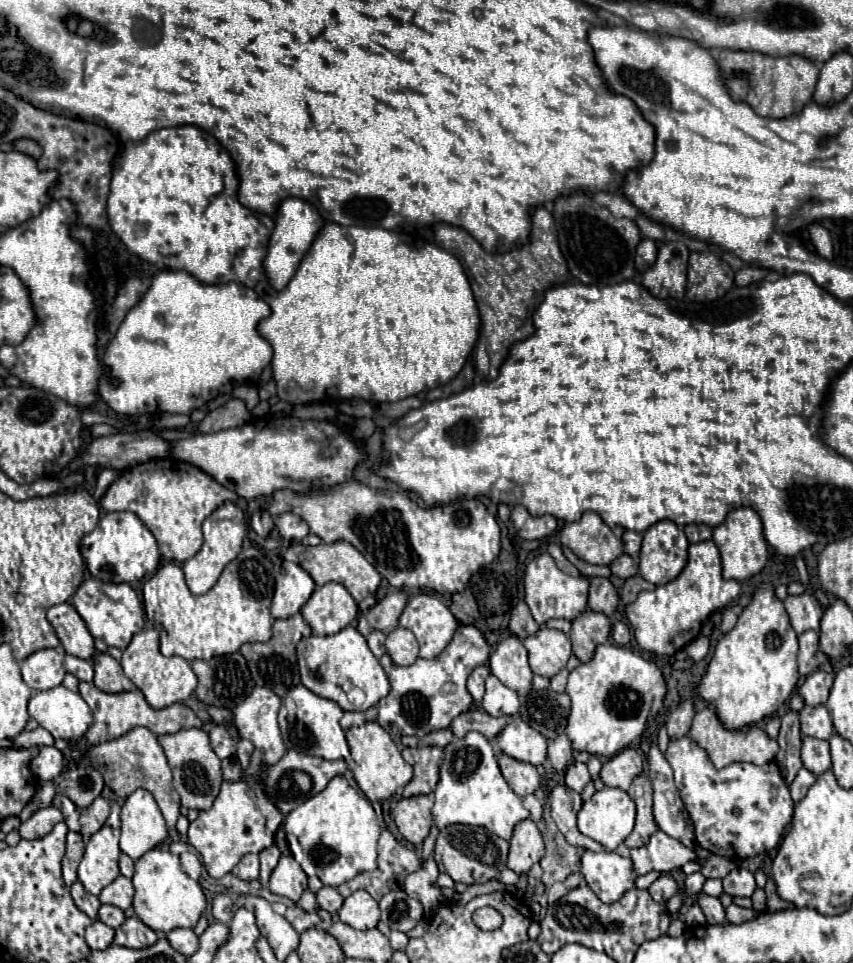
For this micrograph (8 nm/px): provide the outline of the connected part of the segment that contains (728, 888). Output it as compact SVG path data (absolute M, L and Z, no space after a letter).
M735 868L723 878L723 890L729 896L751 896L755 888L757 888L755 878L745 868Z

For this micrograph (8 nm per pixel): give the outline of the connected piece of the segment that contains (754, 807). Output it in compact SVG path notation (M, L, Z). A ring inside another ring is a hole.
M689 736L671 740L665 752L665 758L675 772L675 786L685 804L685 810L689 812L689 818L693 820L695 838L699 846L719 856L727 856L727 858L737 856L743 860L743 858L755 858L763 852L769 852L781 842L785 826L791 822L791 816L793 816L793 800L789 796L789 788L785 780L781 778L775 762L769 762L763 766L747 764L747 762L733 762L717 770L709 762L707 754L693 740L689 740Z

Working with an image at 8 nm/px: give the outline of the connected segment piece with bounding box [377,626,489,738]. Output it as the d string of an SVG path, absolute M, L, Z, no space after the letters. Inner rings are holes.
M459 626L449 646L435 658L417 658L411 666L397 666L389 654L381 658L381 666L391 682L391 692L379 700L377 722L393 736L423 738L429 732L449 728L453 718L471 710L473 696L467 690L469 674L485 664L489 658L489 644L475 626Z

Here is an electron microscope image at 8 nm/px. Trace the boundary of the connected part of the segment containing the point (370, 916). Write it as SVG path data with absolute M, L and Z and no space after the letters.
M357 890L349 898L345 898L343 908L339 910L339 920L349 924L355 930L375 928L379 922L379 916L381 912L379 912L377 900L365 890Z

